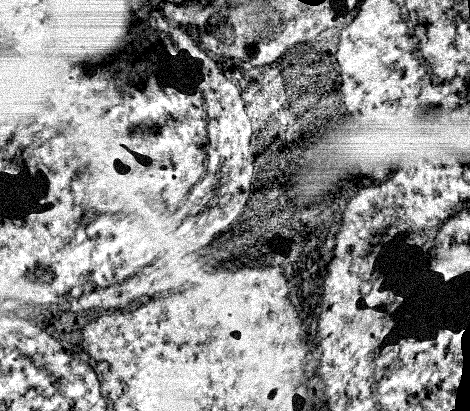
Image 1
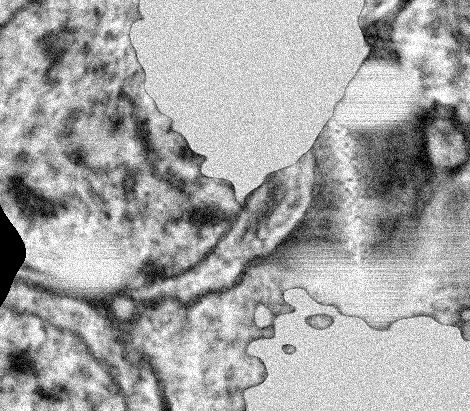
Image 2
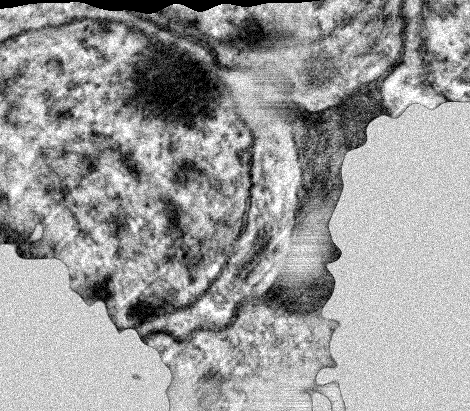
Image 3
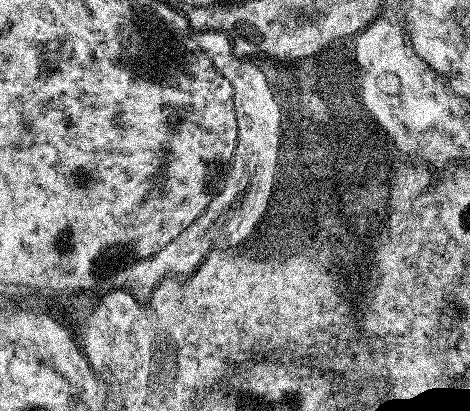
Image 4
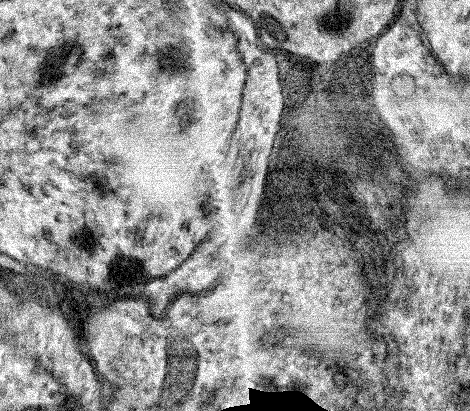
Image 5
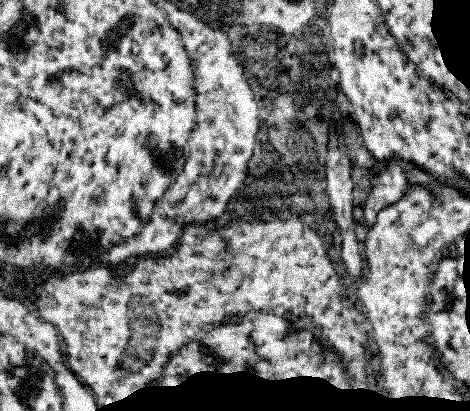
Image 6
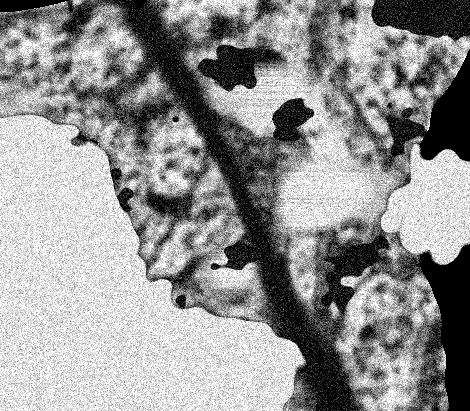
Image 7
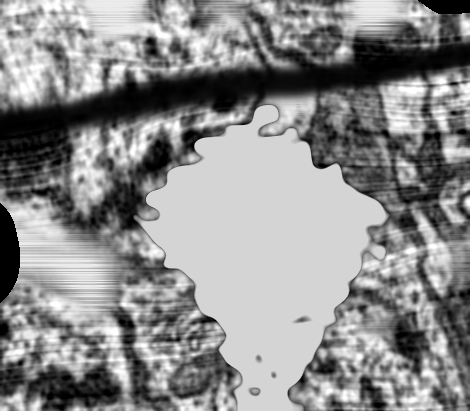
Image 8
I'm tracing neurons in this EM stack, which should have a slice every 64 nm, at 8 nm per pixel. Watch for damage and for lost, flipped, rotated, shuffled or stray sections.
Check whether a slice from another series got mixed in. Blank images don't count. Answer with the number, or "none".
none

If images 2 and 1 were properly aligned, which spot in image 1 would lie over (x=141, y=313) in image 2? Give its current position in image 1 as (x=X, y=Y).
(x=82, y=323)

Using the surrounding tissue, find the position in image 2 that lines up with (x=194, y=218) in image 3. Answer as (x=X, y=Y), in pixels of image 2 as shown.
(x=200, y=185)

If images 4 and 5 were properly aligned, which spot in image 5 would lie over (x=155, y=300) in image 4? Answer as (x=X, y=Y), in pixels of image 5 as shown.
(x=171, y=314)

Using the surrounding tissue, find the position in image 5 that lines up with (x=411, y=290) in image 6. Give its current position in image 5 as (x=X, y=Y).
(x=460, y=327)

